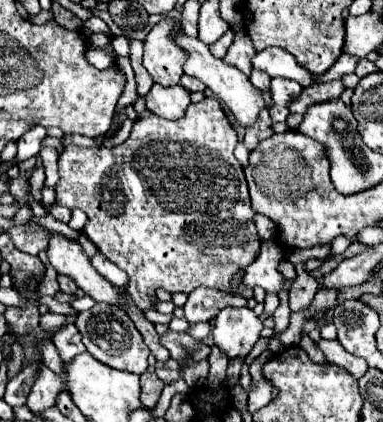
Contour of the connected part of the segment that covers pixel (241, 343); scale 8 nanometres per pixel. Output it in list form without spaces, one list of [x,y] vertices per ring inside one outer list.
[[[227,306],[217,314],[213,338],[219,350],[227,354],[229,360],[235,360],[235,358],[243,360],[251,352],[255,342],[261,338],[261,330],[263,330],[263,324],[253,314],[251,308]]]

